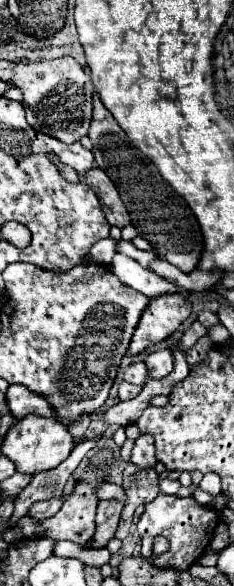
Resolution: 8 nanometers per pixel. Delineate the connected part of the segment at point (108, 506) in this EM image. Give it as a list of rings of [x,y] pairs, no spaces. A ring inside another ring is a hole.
[[[104,500],[98,504],[96,532],[92,536],[92,548],[104,548],[108,544],[108,540],[114,538],[122,506],[124,504],[118,500]]]

